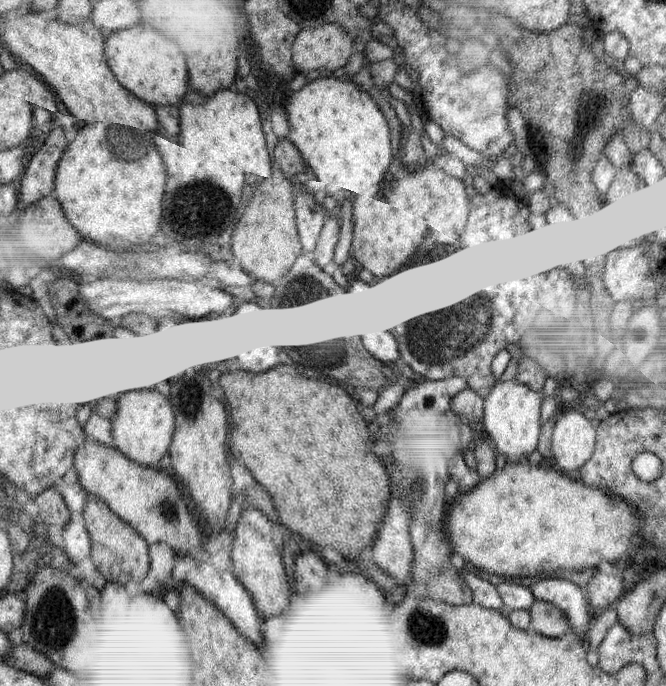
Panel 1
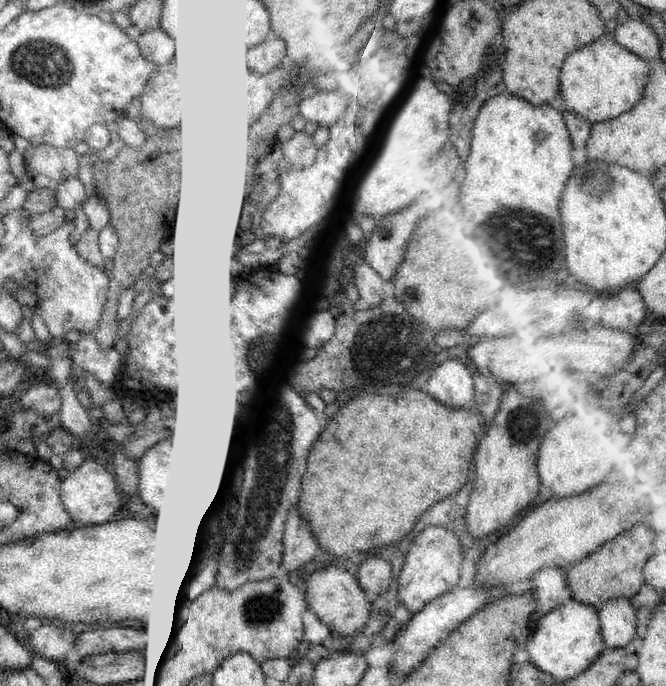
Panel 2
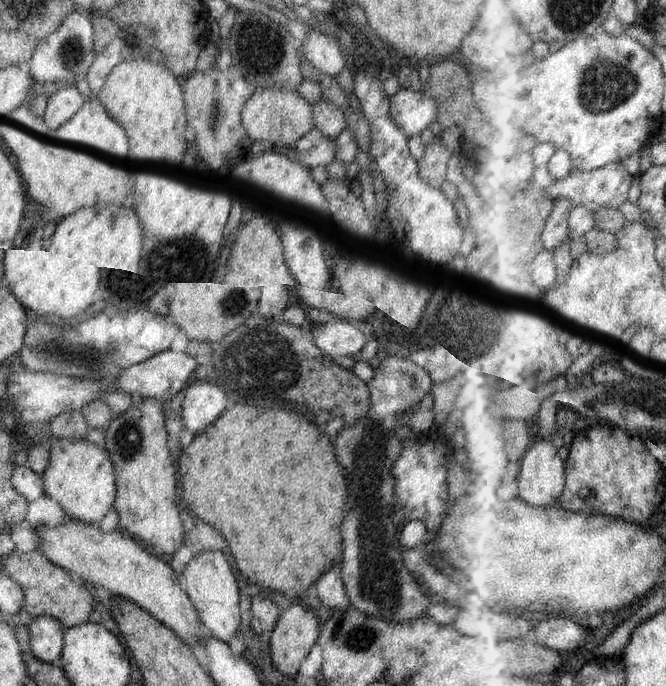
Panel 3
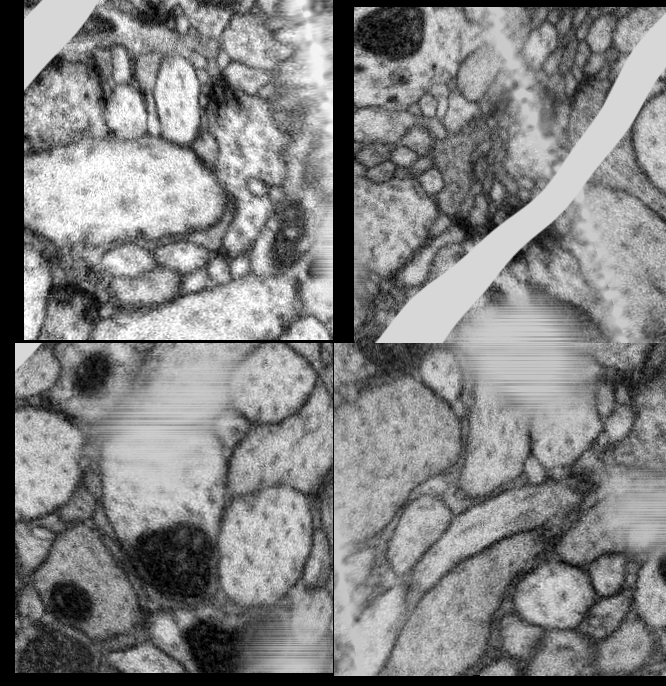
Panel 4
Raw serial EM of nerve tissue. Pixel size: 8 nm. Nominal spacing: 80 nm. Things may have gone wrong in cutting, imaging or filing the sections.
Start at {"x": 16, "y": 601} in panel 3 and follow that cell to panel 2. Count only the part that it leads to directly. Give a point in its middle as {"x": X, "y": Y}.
{"x": 661, "y": 573}

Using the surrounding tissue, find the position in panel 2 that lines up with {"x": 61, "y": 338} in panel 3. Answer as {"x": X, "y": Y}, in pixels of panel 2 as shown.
{"x": 605, "y": 302}

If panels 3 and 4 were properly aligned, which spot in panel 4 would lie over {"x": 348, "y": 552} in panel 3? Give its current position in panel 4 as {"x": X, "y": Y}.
{"x": 318, "y": 188}

